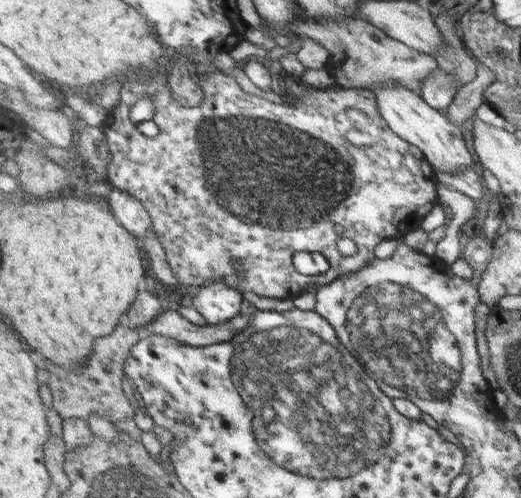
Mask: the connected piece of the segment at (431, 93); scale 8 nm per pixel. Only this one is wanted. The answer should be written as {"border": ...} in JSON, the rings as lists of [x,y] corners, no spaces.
{"border":[[[440,66],[437,71],[431,73],[431,77],[425,79],[421,94],[433,109],[447,109],[461,88],[457,85],[457,77],[451,73],[445,73]]]}

